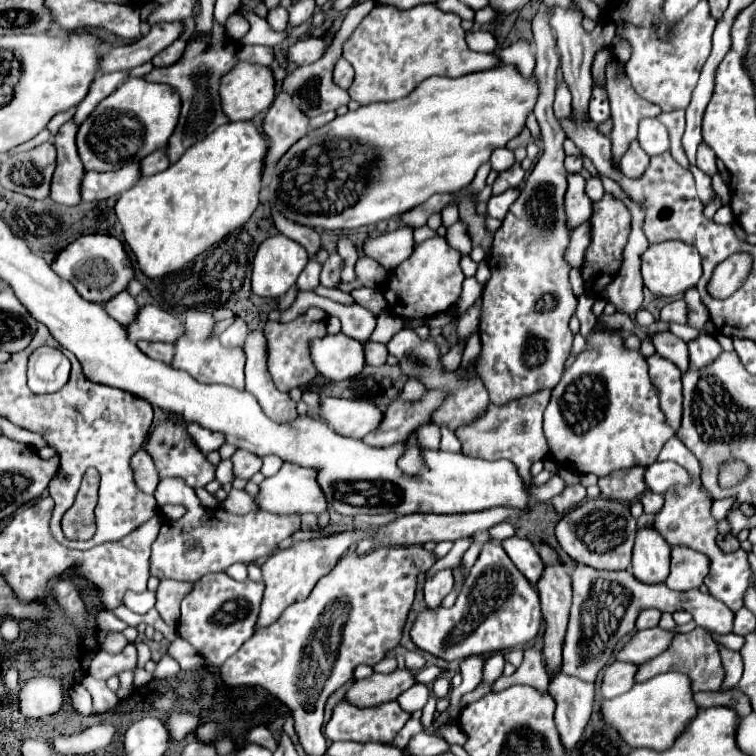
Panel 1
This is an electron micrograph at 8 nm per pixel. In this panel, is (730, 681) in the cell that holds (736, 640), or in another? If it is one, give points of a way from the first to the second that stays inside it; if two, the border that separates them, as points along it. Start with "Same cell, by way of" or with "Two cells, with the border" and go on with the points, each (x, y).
Two cells, with the border (718, 644), (724, 645), (725, 647), (732, 649), (733, 651), (740, 651)

